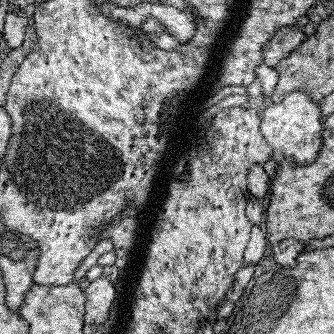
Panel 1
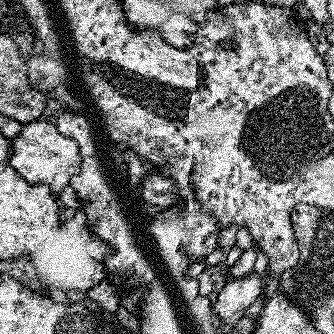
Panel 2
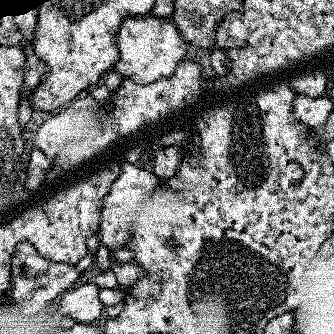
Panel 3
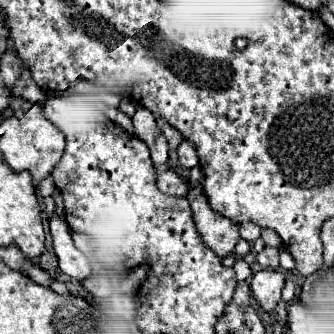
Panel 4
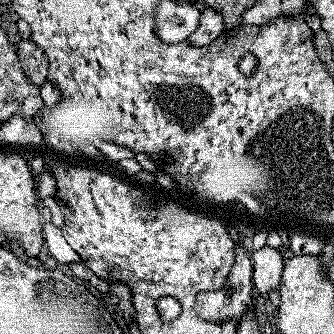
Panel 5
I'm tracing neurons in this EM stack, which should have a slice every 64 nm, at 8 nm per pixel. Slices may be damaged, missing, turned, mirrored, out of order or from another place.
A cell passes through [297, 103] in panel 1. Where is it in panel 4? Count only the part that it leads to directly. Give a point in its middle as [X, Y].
[30, 142]

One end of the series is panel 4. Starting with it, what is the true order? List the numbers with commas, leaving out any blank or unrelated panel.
4, 2, 3, 5, 1

